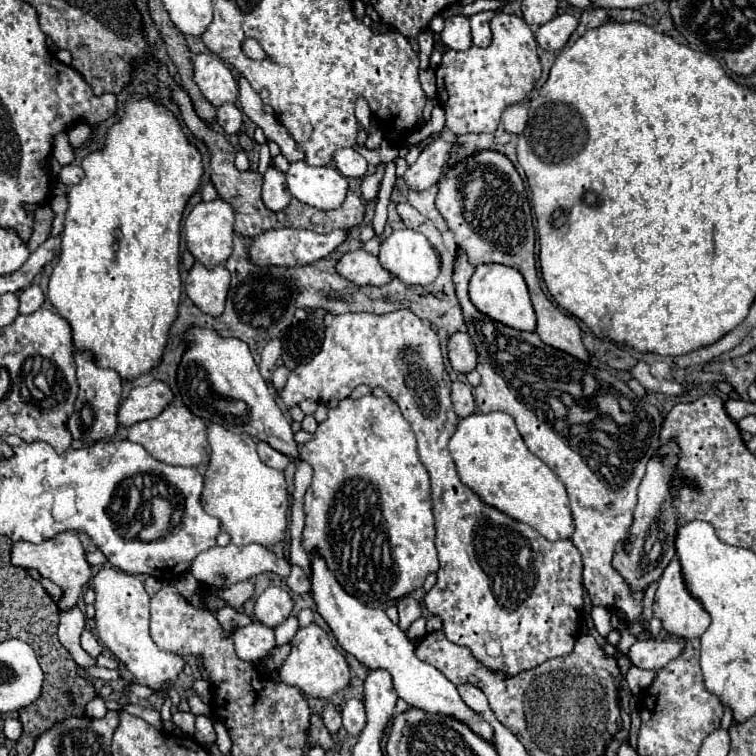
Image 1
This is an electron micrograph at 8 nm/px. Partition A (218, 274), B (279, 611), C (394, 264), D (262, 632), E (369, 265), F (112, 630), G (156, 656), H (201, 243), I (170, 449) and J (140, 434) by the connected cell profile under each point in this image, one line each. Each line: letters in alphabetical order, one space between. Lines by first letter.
A
B
C
D
E
F G
H
I J

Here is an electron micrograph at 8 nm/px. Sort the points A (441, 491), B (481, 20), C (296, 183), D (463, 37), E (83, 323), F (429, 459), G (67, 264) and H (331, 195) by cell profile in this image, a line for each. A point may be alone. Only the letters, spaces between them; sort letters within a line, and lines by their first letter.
A F
B
C H
D
E G

